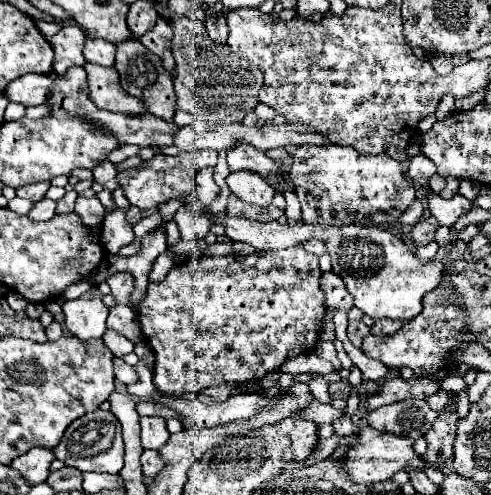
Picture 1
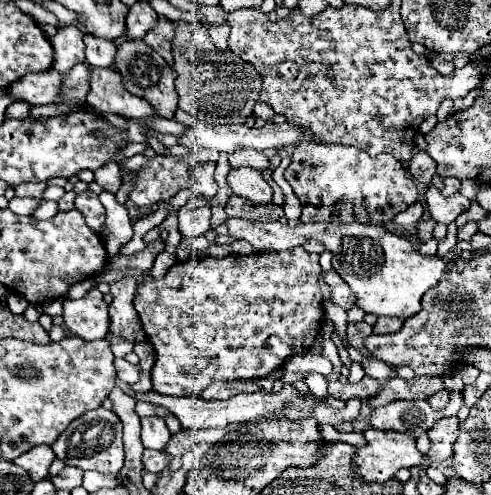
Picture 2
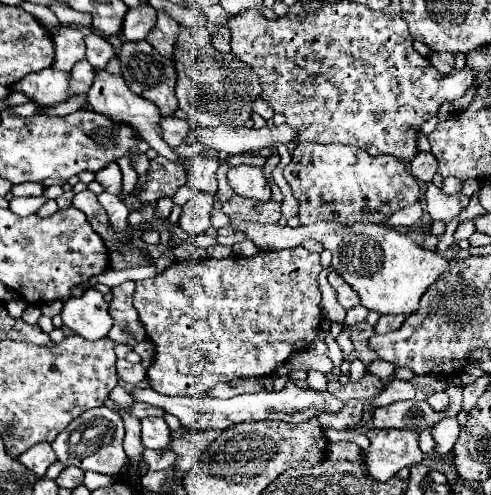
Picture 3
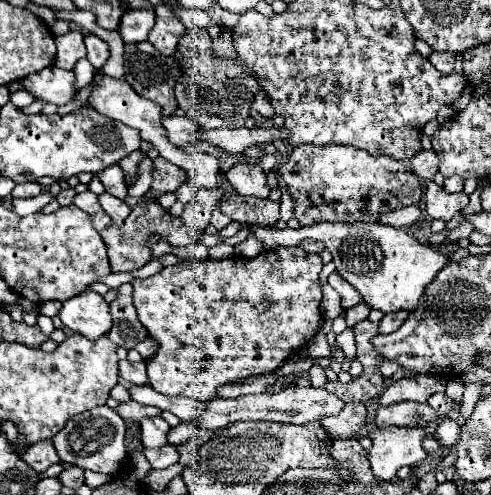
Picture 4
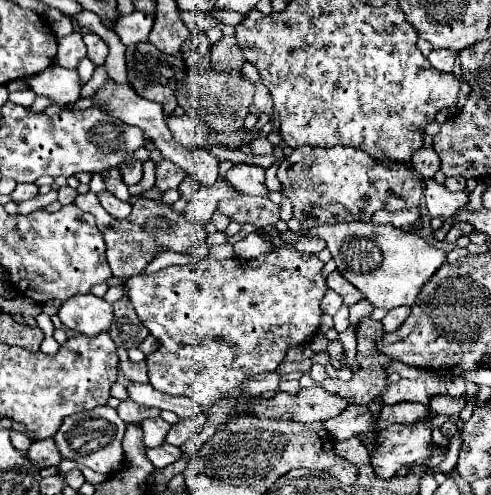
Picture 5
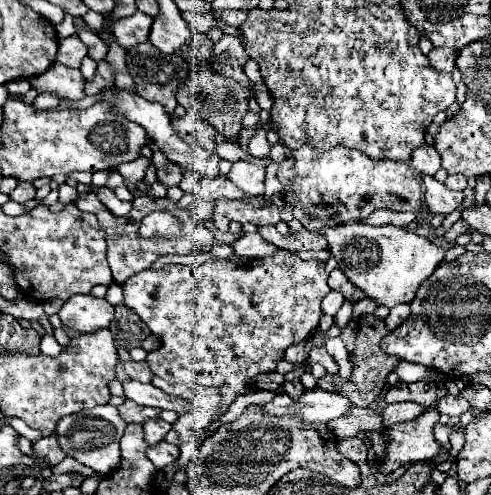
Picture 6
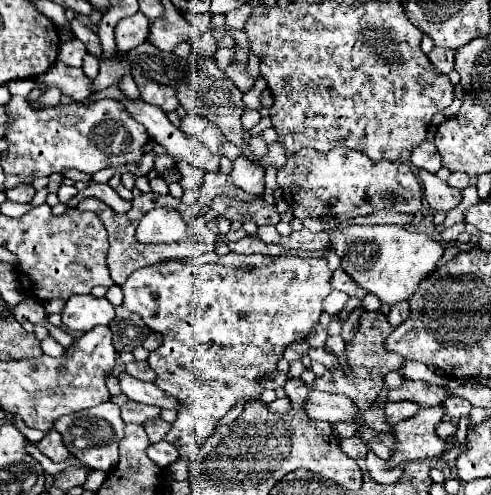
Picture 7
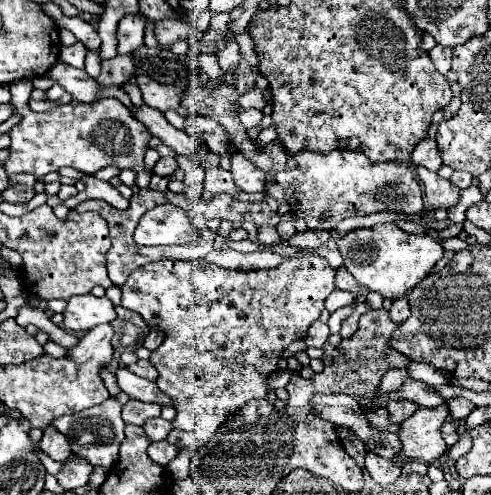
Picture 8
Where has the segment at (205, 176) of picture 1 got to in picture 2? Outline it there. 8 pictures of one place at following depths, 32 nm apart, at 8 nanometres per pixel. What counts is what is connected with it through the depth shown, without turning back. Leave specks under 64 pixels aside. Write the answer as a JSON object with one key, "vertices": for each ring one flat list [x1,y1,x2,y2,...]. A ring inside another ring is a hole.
{"vertices":[[216,162,196,164,194,166,194,180,192,180,190,190,194,194,204,196,204,198,212,198,218,192,218,184,214,180,214,170,216,170]]}

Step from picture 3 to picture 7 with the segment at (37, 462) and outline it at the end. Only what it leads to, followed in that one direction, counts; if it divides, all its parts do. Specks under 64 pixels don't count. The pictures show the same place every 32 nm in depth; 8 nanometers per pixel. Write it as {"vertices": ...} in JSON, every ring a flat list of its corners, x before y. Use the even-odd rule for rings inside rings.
{"vertices":[[50,428,36,446,40,452,44,452,54,462,64,462,68,458,68,450,64,448,64,440,60,440,60,434,54,428]]}

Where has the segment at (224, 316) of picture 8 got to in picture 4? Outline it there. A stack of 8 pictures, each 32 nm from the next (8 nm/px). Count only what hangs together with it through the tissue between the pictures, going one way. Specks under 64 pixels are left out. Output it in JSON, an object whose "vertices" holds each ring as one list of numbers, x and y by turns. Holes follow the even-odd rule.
{"vertices":[[274,248,268,252,262,252,260,256,248,260,248,258,228,258,228,260,212,260,205,258,193,262,184,262,184,264,176,264,176,266,168,266,162,268,158,274,150,276,150,278,134,278,130,284,134,288,132,292,132,300,134,300,134,308,138,312,140,322,144,324,144,328,148,330,148,334,158,342,158,350,152,358,146,360,148,364,148,378,150,378,150,386,162,394,170,394,170,396,190,396,194,400,205,402,216,398,216,392,220,386,226,384,238,384,240,378,254,376,254,374,268,374,274,372,280,362,284,362,290,354,292,348,304,348,318,332,320,328,320,320,322,320,322,312,320,312,320,300,322,300,322,282,320,282,320,270,322,270,322,260,318,254,306,254,300,248],[181,423,175,428,171,428,168,434,170,444,181,444,189,438,195,436,199,429,193,423]]}

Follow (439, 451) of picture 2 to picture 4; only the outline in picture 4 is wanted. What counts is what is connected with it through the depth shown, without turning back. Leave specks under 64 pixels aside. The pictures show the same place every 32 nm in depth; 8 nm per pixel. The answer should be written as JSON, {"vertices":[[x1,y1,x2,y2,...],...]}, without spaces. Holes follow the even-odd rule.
{"vertices":[[444,418,444,420,440,422,440,426,436,428,436,434,438,434,438,438,440,438,440,446,442,446,442,448,450,448,450,446,458,440,458,436,460,436,460,426,458,426,454,420]]}

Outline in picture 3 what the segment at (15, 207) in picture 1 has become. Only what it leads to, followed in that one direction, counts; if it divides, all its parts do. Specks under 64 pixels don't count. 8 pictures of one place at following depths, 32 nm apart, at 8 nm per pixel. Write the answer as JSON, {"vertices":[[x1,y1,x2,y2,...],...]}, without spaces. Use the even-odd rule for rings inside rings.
{"vertices":[[44,195,39,197,13,197,9,202,9,209,21,217,26,217,35,214,46,201,47,198]]}

